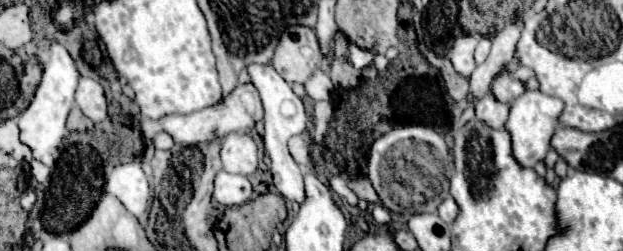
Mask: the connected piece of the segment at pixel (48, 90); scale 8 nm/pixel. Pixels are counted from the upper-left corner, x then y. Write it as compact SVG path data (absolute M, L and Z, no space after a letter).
M51 42L49 60L47 60L47 64L43 64L43 78L37 86L37 92L35 92L29 108L19 114L21 140L31 148L33 158L43 162L45 166L55 166L55 160L59 158L59 144L69 134L69 130L65 128L65 120L73 106L73 96L75 96L79 78L81 78L81 74L75 66L75 60L67 52L67 48L61 46L59 42Z

